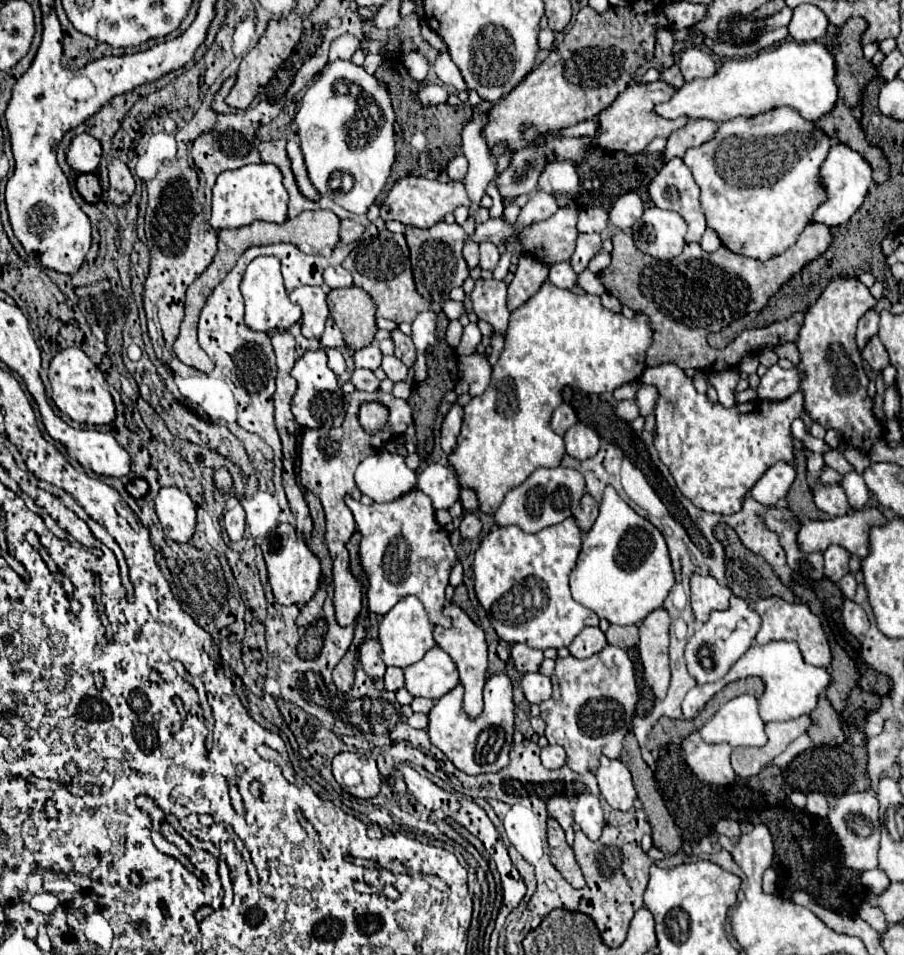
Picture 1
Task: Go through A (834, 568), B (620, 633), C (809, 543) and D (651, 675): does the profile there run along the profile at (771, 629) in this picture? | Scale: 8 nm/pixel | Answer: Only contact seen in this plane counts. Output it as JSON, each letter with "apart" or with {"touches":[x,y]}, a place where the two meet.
{"A":"apart","B":"apart","C":"apart","D":"apart"}

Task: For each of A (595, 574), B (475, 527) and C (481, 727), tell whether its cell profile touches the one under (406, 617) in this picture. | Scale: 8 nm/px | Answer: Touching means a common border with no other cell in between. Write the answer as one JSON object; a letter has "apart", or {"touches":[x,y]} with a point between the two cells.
{"A":"apart","B":"apart","C":"apart"}

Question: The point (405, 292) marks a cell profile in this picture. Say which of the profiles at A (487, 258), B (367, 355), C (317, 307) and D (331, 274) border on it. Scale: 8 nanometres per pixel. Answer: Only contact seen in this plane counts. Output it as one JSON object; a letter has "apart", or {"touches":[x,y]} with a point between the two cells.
{"A":"apart","B":"apart","C":"apart","D":{"touches":[347,272]}}

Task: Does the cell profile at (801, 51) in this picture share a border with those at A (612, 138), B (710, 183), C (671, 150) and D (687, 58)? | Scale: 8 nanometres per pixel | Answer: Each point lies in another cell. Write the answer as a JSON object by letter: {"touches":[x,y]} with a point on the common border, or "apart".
{"A":{"touches":[662,116]},"B":{"touches":[770,110]},"C":{"touches":[705,118]},"D":{"touches":[704,77]}}

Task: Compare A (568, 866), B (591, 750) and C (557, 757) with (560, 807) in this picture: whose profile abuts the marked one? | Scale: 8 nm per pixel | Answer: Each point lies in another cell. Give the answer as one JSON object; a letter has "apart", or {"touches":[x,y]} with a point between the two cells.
{"A":{"touches":[562,829]},"B":"apart","C":"apart"}

